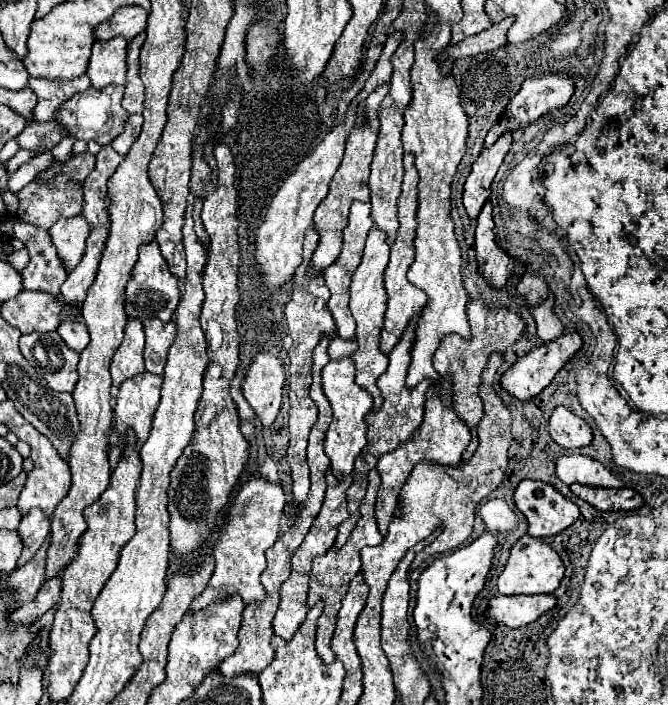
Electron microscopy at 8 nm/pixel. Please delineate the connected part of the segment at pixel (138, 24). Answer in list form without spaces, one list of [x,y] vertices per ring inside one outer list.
[[[121,7],[109,19],[101,21],[93,35],[95,39],[111,39],[111,37],[125,37],[131,41],[135,35],[145,31],[147,27],[147,11],[139,7]]]

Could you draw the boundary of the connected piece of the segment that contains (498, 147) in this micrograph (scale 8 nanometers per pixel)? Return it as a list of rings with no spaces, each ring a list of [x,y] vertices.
[[[505,131],[491,147],[483,149],[479,153],[479,157],[475,159],[471,173],[465,181],[465,193],[463,193],[463,205],[471,219],[477,219],[481,207],[489,199],[493,177],[495,177],[501,161],[505,159],[509,147],[511,147],[511,133]]]

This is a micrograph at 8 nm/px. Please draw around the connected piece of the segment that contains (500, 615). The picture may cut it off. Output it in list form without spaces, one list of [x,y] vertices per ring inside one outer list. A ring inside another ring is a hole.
[[[497,595],[489,601],[489,617],[515,629],[555,607],[553,595]]]

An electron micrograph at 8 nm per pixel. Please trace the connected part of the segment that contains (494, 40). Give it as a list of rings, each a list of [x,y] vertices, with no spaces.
[[[507,17],[501,23],[491,25],[487,31],[483,31],[479,35],[467,37],[467,39],[459,41],[457,45],[449,45],[447,47],[449,57],[459,59],[459,57],[469,57],[469,55],[479,55],[479,53],[487,53],[487,51],[493,51],[493,49],[505,45],[507,43],[505,35],[507,35],[507,29],[511,27],[511,21],[513,21],[513,17]]]

